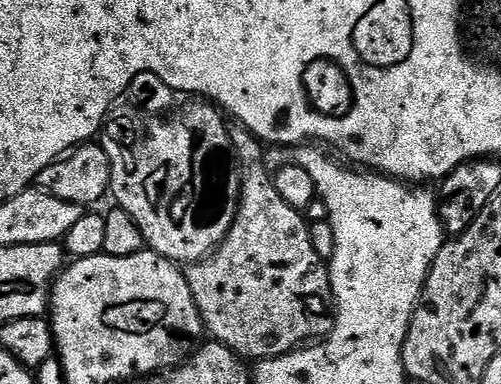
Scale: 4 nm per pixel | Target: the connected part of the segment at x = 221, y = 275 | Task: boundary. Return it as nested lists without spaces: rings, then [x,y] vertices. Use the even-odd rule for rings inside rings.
[[[241,125],[230,127],[230,142],[234,144],[237,158],[240,160],[242,166],[240,171],[242,177],[242,198],[238,200],[238,212],[234,218],[234,224],[230,232],[224,237],[222,244],[219,245],[216,250],[211,251],[206,258],[198,260],[197,263],[189,264],[189,266],[185,268],[184,274],[188,281],[188,289],[192,289],[192,297],[196,301],[196,309],[202,318],[205,334],[209,336],[213,342],[223,343],[229,351],[235,351],[235,353],[246,361],[271,359],[272,357],[286,355],[289,351],[297,351],[299,347],[309,344],[311,341],[321,341],[325,339],[334,328],[336,300],[332,293],[330,273],[327,264],[316,253],[316,249],[312,249],[310,223],[303,218],[303,212],[296,210],[292,205],[288,205],[288,201],[284,201],[280,197],[280,193],[276,193],[273,174],[271,174],[269,170],[266,172],[265,165],[261,163],[262,150],[264,150],[263,144],[248,128]]]

